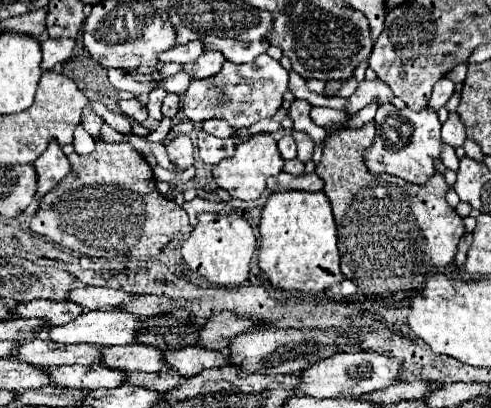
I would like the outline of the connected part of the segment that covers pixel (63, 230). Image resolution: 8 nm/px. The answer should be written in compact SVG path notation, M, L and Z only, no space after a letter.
M97 139L93 153L71 153L69 163L71 173L41 197L39 209L31 219L31 231L83 253L85 257L107 261L107 265L69 263L69 271L83 283L117 287L137 295L155 295L157 263L151 263L149 257L143 259L141 255L161 253L175 233L189 225L187 213L181 205L157 191L151 167L143 155L127 143L109 145Z

